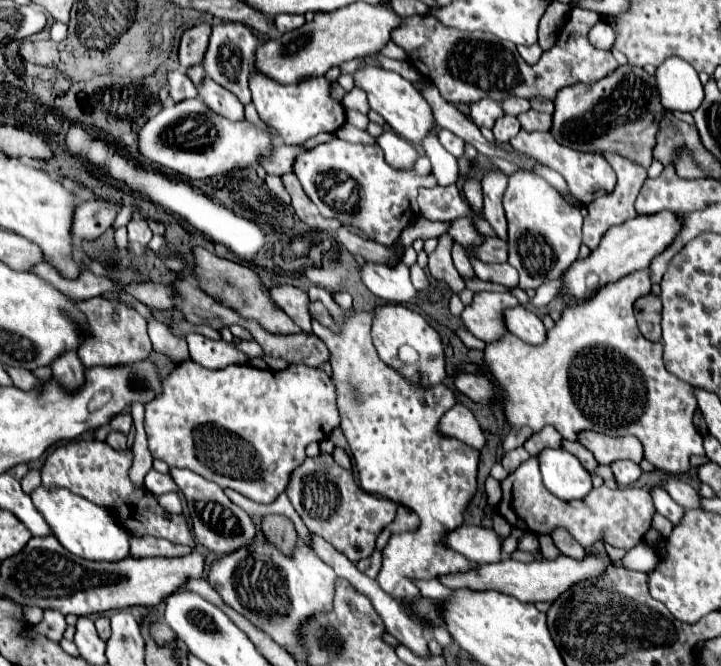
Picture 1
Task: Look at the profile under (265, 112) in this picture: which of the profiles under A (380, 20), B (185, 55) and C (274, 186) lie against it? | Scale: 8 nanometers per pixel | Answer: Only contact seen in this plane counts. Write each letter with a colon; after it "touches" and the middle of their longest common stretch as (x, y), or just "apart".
A: touches (280, 81)
B: apart
C: apart

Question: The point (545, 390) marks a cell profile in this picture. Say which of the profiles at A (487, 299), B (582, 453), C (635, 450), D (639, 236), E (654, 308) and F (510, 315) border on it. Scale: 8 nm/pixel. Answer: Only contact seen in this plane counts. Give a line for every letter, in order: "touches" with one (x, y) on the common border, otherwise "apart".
A: touches (497, 338)
B: touches (568, 439)
C: touches (615, 435)
D: touches (606, 284)
E: touches (637, 322)
F: touches (524, 341)

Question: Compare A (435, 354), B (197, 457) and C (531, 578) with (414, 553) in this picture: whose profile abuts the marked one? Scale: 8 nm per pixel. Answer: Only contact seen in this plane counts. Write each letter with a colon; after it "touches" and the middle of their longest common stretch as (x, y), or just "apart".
A: touches (393, 368)
B: touches (336, 401)
C: touches (459, 572)

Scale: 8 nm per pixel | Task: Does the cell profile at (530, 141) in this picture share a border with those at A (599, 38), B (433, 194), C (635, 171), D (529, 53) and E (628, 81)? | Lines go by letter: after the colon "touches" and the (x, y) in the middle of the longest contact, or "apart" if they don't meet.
A: apart
B: apart
C: touches (615, 179)
D: apart
E: touches (570, 147)

